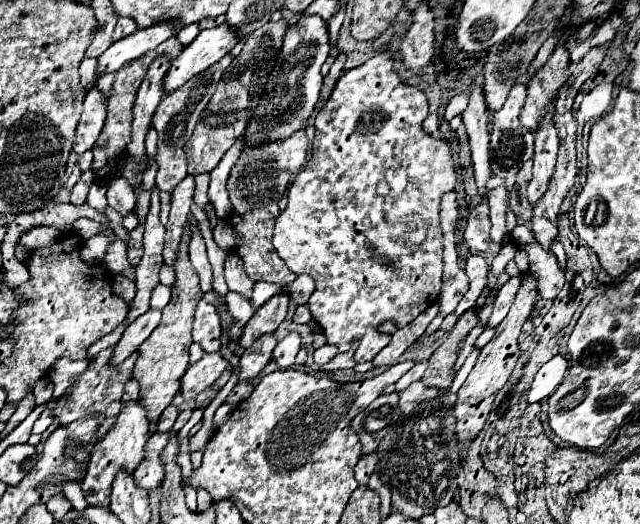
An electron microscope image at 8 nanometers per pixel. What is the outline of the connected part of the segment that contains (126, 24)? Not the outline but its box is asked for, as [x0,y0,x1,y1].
[114,18,136,40]

